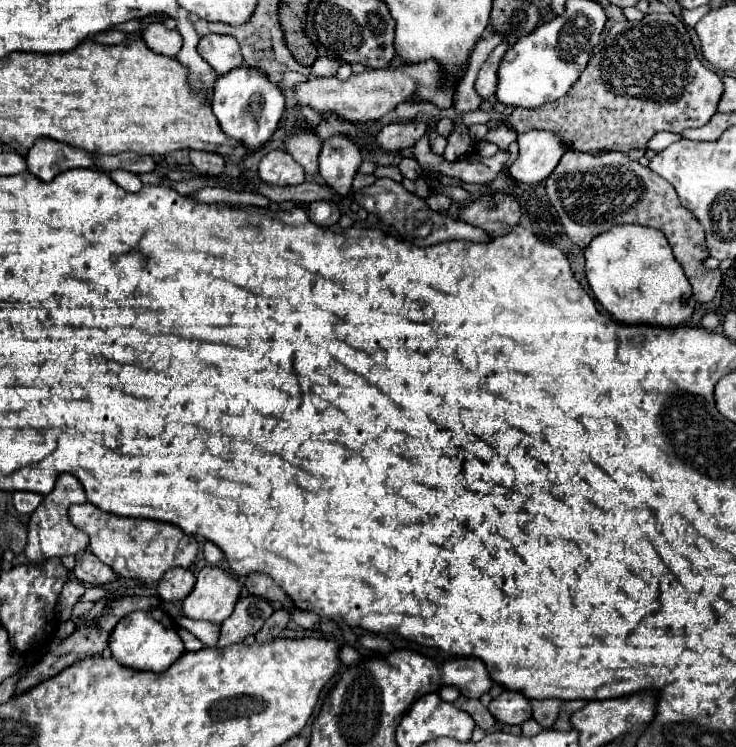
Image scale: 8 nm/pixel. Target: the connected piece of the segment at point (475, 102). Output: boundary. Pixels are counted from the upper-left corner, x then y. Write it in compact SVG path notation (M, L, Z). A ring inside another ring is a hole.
M469 69L467 75L459 81L457 85L457 91L455 91L455 97L453 97L453 109L463 115L463 113L469 113L469 111L475 111L479 109L479 103L481 103L481 97L475 93L473 89L473 81L477 79L477 71Z

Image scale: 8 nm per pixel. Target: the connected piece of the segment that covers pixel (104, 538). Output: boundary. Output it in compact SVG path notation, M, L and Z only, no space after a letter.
M91 503L71 505L69 519L75 527L89 535L89 549L107 563L117 575L127 579L139 579L143 583L159 581L159 575L171 567L187 569L197 555L197 541L191 535L185 535L177 525L153 521L153 519L133 519L119 517L99 511Z

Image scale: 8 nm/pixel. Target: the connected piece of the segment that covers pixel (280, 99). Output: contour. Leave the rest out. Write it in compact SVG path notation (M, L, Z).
M237 67L225 75L221 75L215 81L213 87L213 113L223 129L225 135L239 139L247 149L259 149L279 127L279 119L283 115L285 109L285 95L281 93L281 89L269 81L267 75L263 75L263 71L255 71L255 67Z

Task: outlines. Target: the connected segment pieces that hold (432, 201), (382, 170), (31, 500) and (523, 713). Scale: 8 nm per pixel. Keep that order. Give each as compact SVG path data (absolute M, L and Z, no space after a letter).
M431 195L431 197L427 197L427 205L435 211L447 211L451 205L451 199L445 195Z
M395 165L377 167L377 169L375 169L375 175L377 175L377 177L389 177L389 179L393 179L393 181L397 181L397 183L403 181L403 175L401 175L401 171L399 171Z
M15 493L13 495L13 503L15 503L15 509L19 513L33 513L37 509L37 505L41 503L41 495L39 493Z
M503 691L489 703L487 709L499 723L505 725L521 725L531 717L529 699L517 691Z

